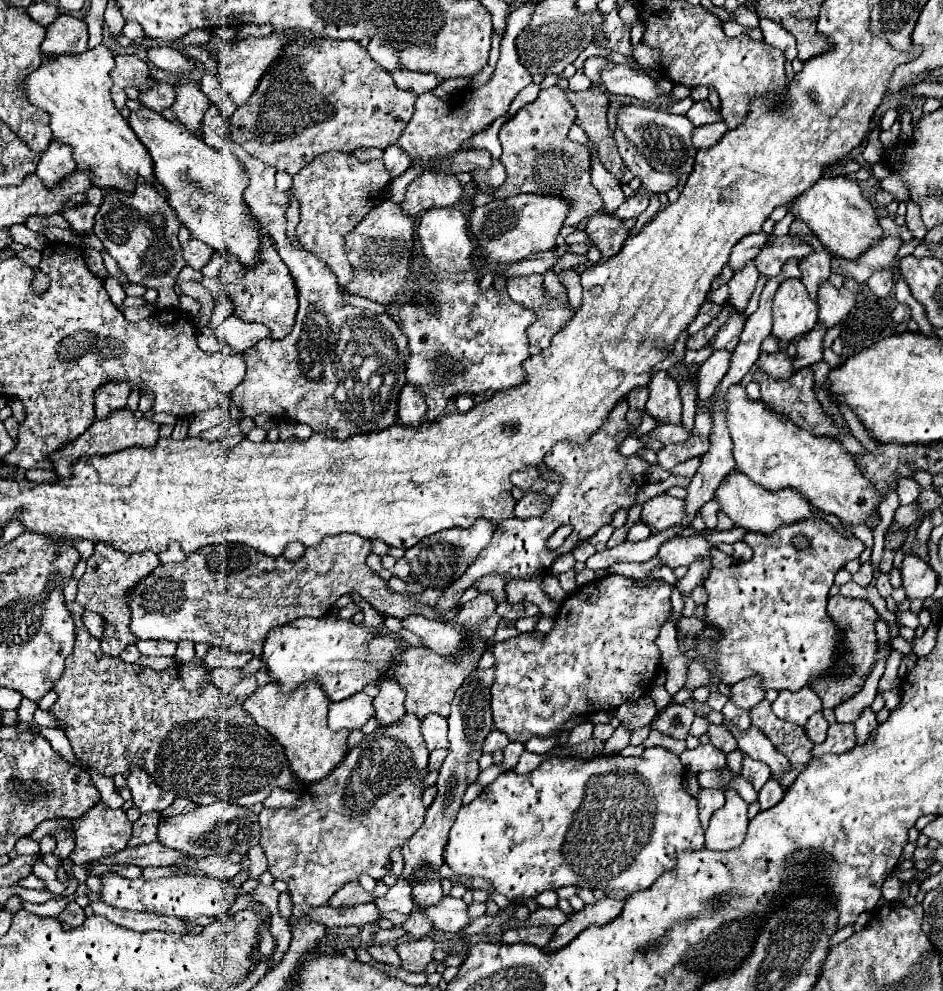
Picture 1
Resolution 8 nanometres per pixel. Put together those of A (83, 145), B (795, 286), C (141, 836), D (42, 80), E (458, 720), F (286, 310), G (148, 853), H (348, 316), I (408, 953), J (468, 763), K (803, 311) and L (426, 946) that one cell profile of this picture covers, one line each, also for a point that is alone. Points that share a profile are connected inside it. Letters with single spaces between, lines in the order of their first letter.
A D
B K
C
E J
F
G
H
I L

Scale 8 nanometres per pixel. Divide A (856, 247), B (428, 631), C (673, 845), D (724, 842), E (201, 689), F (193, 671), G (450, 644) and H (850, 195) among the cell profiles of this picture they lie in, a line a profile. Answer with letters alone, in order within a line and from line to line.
A H
B G
C
D
E F

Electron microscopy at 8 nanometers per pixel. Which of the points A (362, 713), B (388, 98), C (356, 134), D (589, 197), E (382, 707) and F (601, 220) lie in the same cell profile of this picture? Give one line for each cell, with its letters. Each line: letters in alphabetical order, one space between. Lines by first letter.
A
B C
D
E
F

